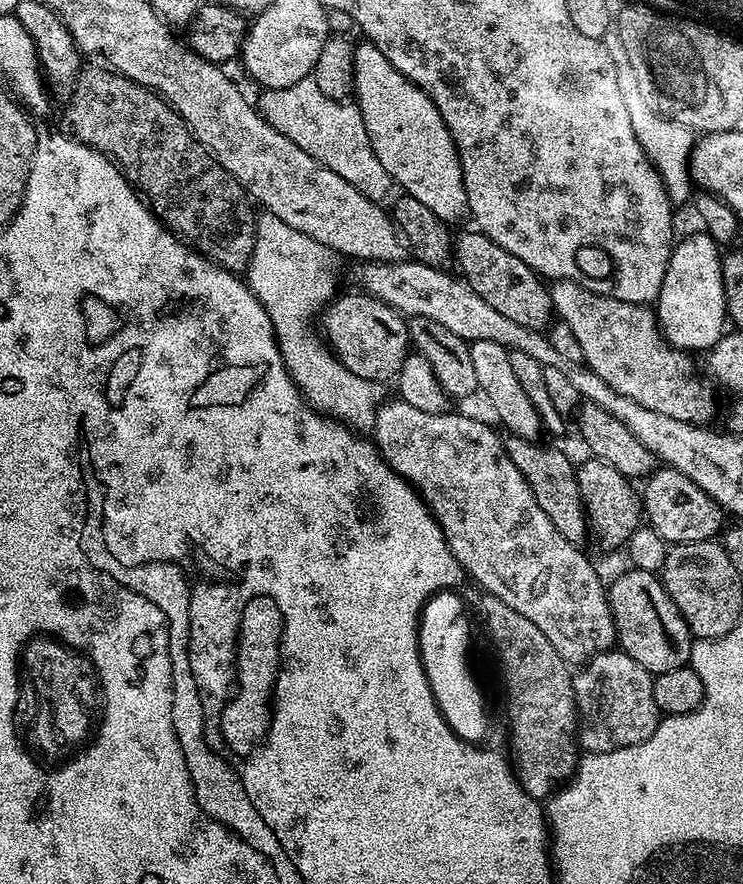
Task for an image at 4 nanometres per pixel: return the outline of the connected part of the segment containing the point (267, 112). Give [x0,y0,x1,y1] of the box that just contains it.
[258,76,394,202]

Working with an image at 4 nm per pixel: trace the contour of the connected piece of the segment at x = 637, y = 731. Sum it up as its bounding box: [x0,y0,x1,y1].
[573,650,662,753]

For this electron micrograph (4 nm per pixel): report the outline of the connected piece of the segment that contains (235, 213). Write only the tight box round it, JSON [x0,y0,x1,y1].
[64,64,256,274]

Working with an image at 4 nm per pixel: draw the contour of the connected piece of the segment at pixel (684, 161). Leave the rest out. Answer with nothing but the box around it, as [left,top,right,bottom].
[618,55,694,206]

